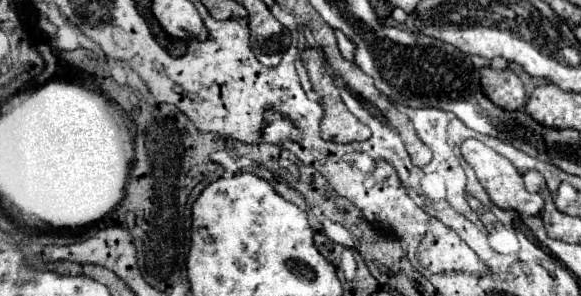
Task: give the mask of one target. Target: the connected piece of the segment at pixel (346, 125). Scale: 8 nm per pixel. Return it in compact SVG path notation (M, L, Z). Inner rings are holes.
M309 47L301 53L301 59L305 69L309 71L315 93L321 97L321 107L325 109L325 115L321 121L323 139L329 139L335 143L353 143L353 141L369 139L371 129L363 125L341 101L331 75L325 71L321 53Z

